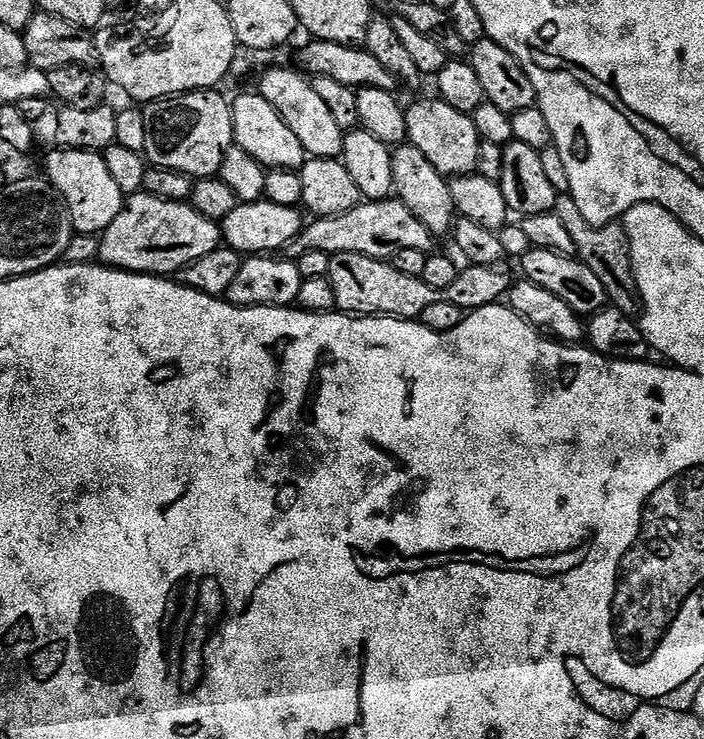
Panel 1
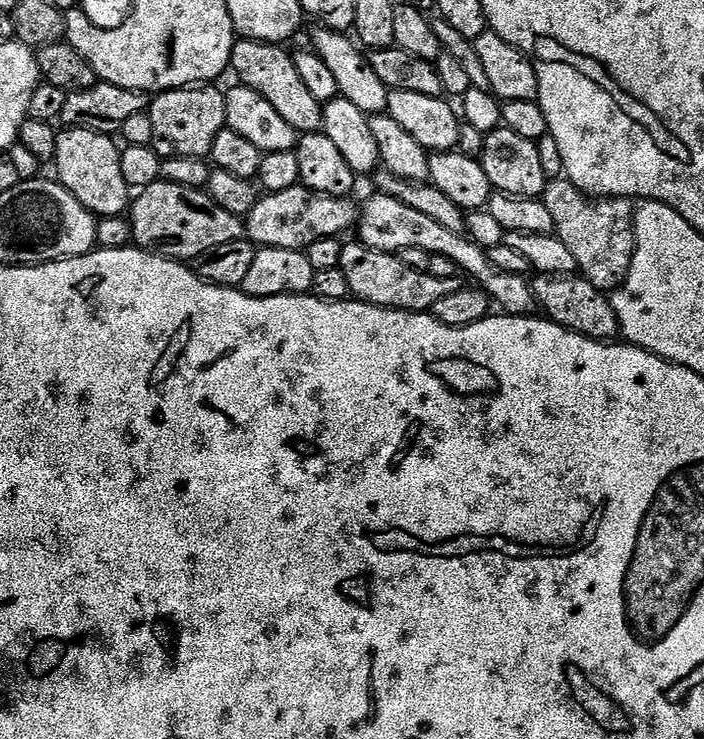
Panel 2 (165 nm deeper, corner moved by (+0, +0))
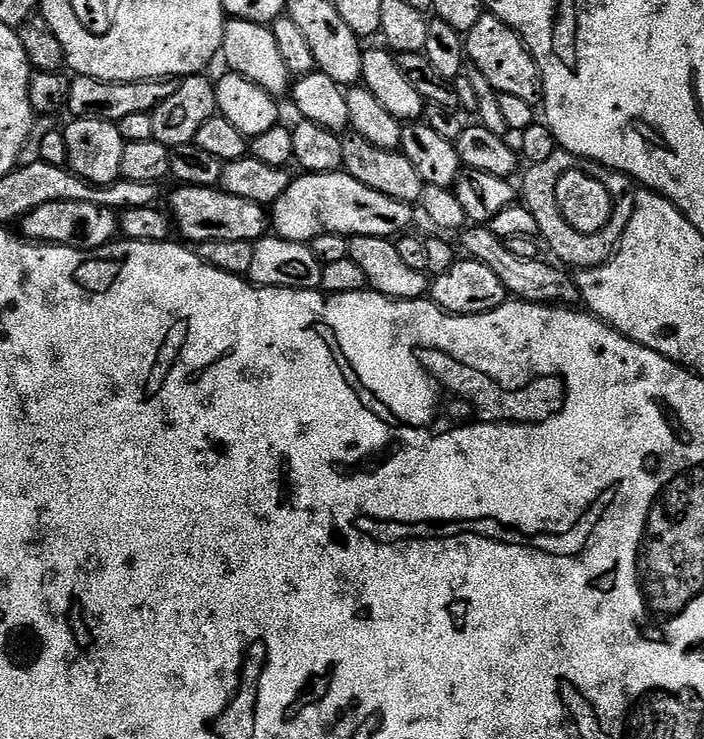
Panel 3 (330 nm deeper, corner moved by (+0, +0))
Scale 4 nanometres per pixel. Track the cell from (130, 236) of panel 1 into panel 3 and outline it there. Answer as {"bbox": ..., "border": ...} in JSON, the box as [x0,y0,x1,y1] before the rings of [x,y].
{"bbox":[170,186,270,246],"border":[[[176,186],[172,192],[172,208],[170,219],[177,233],[185,236],[185,241],[199,246],[202,242],[225,240],[226,242],[257,241],[269,235],[270,212],[258,202],[246,202],[246,198],[234,198],[234,194],[226,194],[224,189],[203,188],[202,186]]]}

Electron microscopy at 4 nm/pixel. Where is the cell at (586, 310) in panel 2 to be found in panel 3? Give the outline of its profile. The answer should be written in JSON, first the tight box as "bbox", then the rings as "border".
{"bbox":[460,227,580,306],"border":[[[467,227],[460,237],[462,237],[462,246],[467,251],[465,253],[471,259],[490,266],[494,274],[502,278],[502,286],[506,286],[508,293],[515,299],[523,300],[525,304],[551,304],[553,306],[572,306],[580,300],[580,291],[575,279],[563,267],[555,263],[547,264],[544,258],[518,258],[516,254],[510,252],[505,241],[494,235],[489,227]]]}

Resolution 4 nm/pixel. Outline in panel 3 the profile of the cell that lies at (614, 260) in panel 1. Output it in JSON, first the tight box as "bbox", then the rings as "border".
{"bbox":[522,150,638,270],"border":[[[557,150],[554,154],[550,154],[550,158],[546,158],[546,162],[538,162],[531,165],[527,169],[529,172],[524,176],[524,188],[522,184],[522,203],[525,208],[530,210],[530,214],[534,214],[534,222],[538,222],[539,239],[544,244],[545,242],[548,243],[549,250],[557,256],[555,259],[561,265],[567,266],[572,270],[596,268],[600,264],[606,263],[607,260],[612,259],[616,249],[620,246],[620,240],[624,237],[626,226],[636,209],[636,193],[638,191],[637,185],[631,176],[622,174],[613,168],[604,168],[601,164],[589,163],[586,168],[587,173],[608,187],[615,204],[611,223],[606,225],[601,232],[592,234],[579,233],[563,217],[562,210],[559,209],[556,201],[556,191],[558,190],[559,179],[567,171],[579,169],[581,164],[580,157],[563,150]]]}

